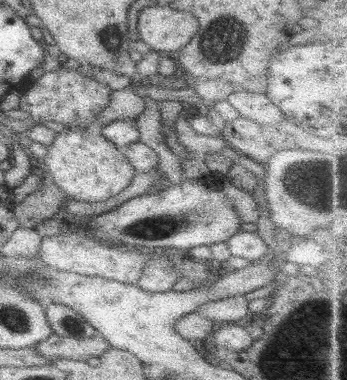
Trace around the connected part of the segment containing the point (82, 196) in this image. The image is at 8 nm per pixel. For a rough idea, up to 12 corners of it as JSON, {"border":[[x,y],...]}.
{"border":[[84,127],[55,134],[43,158],[70,200],[103,200],[136,174]]}

